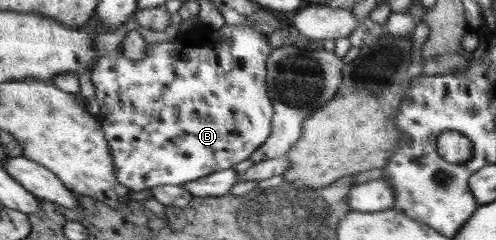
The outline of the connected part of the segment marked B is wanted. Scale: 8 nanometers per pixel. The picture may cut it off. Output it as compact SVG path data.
M223 24L216 30L210 30L205 39L195 40L187 34L180 34L173 42L146 44L146 56L139 61L127 59L121 53L102 56L97 60L92 69L92 82L95 86L95 95L99 101L100 115L102 116L105 135L108 145L111 146L112 157L115 159L116 180L132 192L151 189L158 185L181 185L189 181L211 175L219 170L232 168L233 165L245 159L263 145L263 142L271 134L274 107L266 88L266 61L271 55L272 48L269 46L269 36L266 36L259 26L247 24L229 25Z

